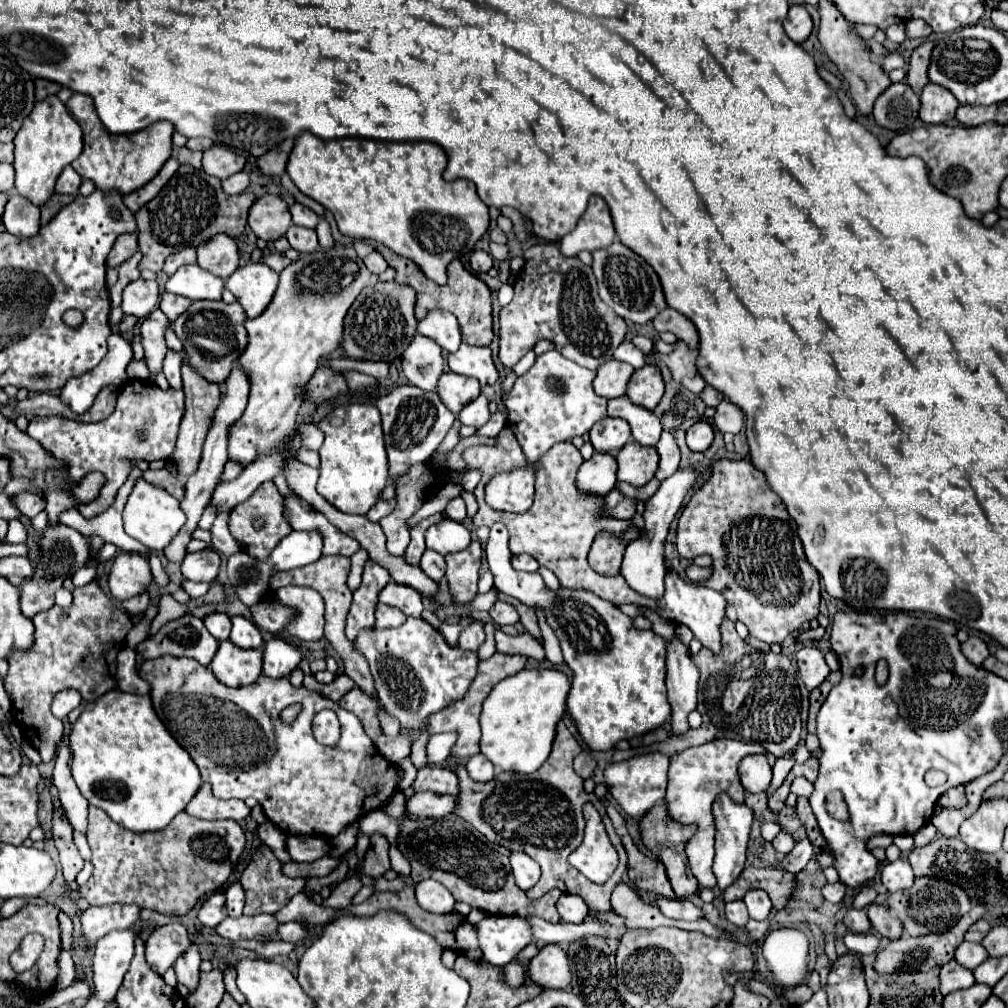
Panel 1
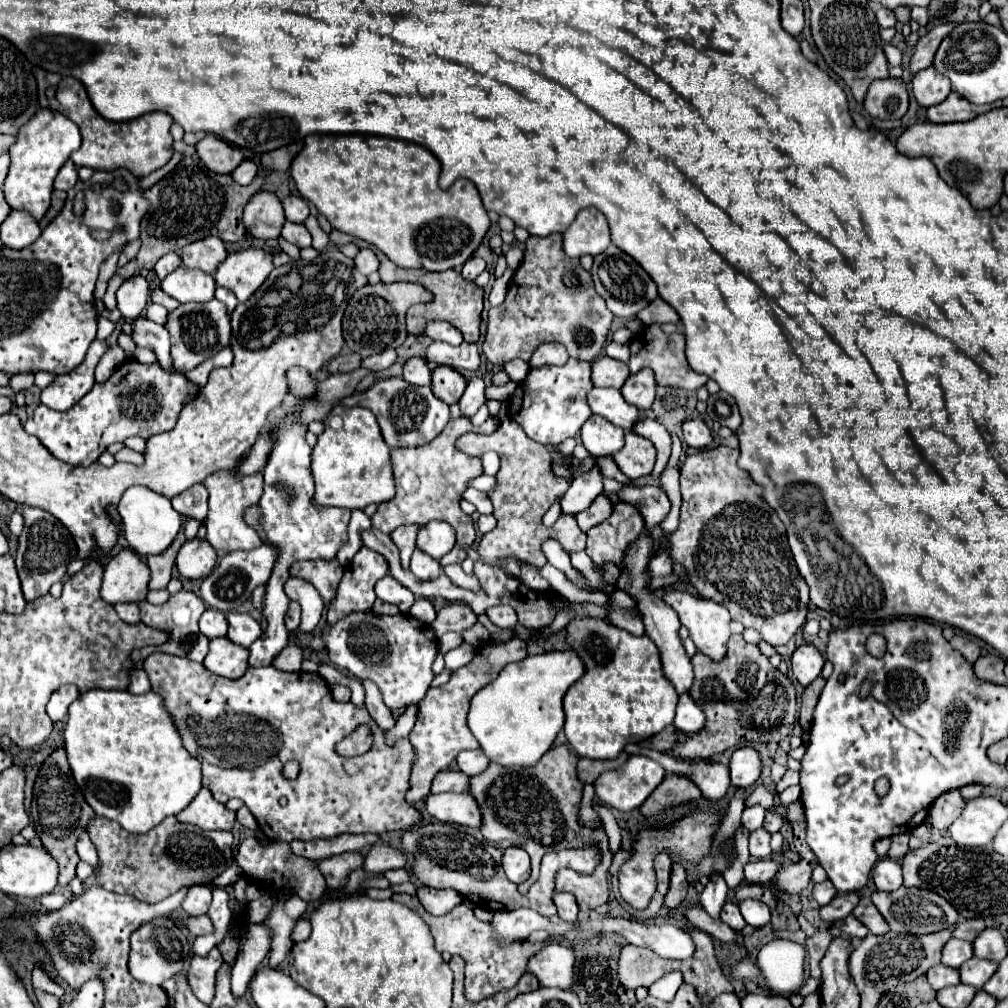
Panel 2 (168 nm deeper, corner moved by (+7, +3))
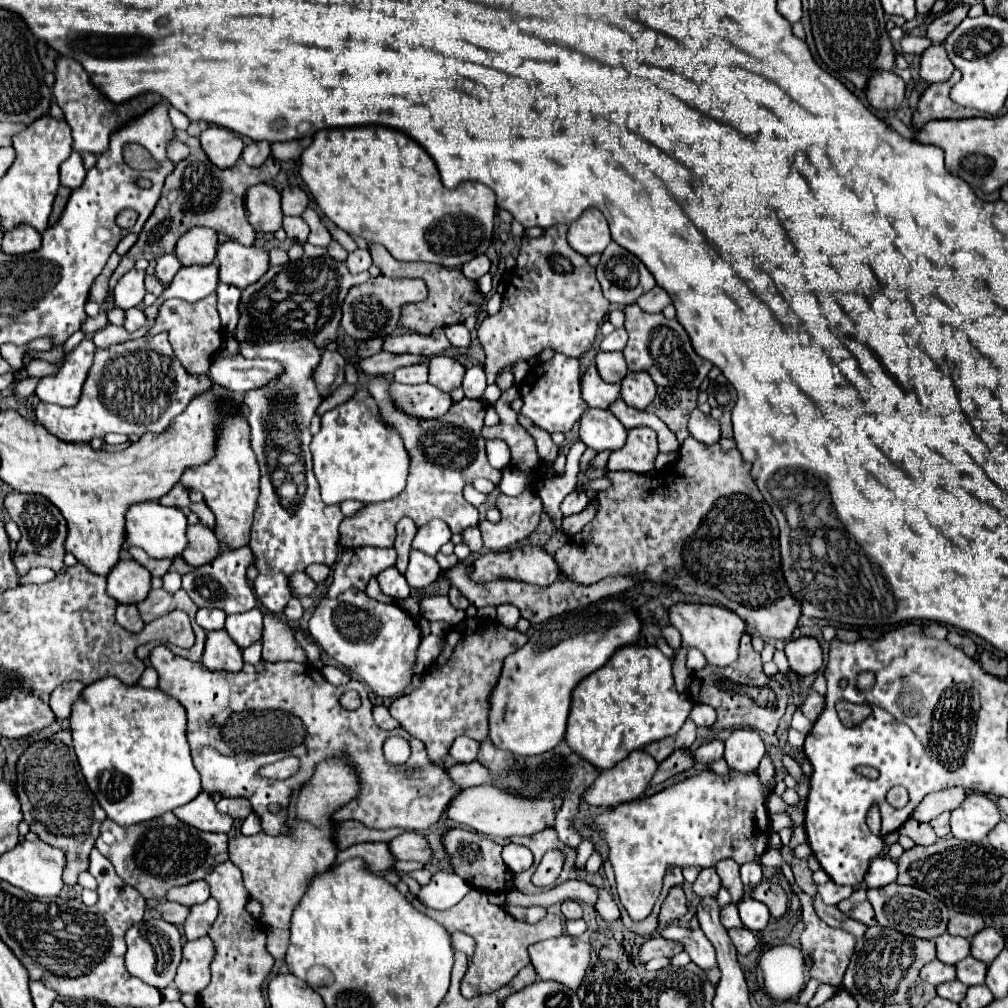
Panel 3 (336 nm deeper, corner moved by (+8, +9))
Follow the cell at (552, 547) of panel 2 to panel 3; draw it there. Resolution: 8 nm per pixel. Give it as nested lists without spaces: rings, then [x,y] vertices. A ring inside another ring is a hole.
[[[577,440],[569,454],[567,454],[567,466],[565,466],[565,474],[562,477],[553,476],[553,478],[542,479],[537,486],[537,494],[543,500],[543,508],[549,516],[551,522],[555,520],[563,520],[563,514],[559,510],[559,504],[563,502],[563,498],[573,492],[577,488],[579,474],[579,458],[585,452],[585,444],[581,440]]]

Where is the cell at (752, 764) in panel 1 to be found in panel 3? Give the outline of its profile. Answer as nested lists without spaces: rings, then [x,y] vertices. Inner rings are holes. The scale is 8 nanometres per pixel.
[[[733,730],[733,734],[725,742],[725,760],[729,768],[741,774],[755,772],[763,756],[765,746],[755,730]]]

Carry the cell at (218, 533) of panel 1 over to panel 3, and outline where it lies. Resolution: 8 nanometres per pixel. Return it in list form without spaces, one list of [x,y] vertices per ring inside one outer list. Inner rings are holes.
[[[243,414],[227,416],[221,422],[217,454],[207,464],[189,468],[181,476],[181,484],[205,496],[205,504],[215,514],[215,536],[229,548],[243,548],[249,544],[249,530],[259,496],[259,464],[251,450],[251,432]]]

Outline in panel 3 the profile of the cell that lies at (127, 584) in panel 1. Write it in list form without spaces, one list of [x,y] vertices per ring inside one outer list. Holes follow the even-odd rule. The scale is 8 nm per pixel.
[[[119,560],[107,576],[107,594],[121,604],[139,604],[151,590],[151,574],[135,560]]]

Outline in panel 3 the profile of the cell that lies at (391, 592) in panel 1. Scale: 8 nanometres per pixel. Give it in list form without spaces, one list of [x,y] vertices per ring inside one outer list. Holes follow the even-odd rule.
[[[395,566],[383,570],[383,572],[377,576],[377,582],[379,582],[381,590],[383,590],[387,596],[395,598],[395,600],[399,600],[399,598],[409,598],[409,594],[411,594],[411,586],[407,584],[405,576],[399,574],[399,570],[397,570]]]

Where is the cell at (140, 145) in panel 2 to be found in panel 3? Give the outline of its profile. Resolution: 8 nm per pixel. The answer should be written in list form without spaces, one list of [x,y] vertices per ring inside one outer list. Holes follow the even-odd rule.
[[[57,58],[57,70],[54,71],[55,83],[53,84],[53,96],[57,104],[61,106],[65,120],[69,122],[73,130],[73,150],[75,152],[91,152],[91,154],[103,154],[109,148],[109,136],[117,132],[121,126],[125,126],[131,118],[143,116],[149,108],[155,104],[161,104],[161,96],[147,94],[147,96],[137,96],[135,100],[127,104],[109,104],[101,96],[101,92],[91,84],[87,72],[83,66],[71,58]]]

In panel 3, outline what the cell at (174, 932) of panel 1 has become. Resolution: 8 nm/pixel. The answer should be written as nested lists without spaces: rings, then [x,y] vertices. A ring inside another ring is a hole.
[[[149,914],[145,920],[133,924],[127,930],[125,940],[127,940],[127,954],[125,954],[127,972],[159,990],[167,988],[173,982],[175,970],[181,962],[181,946],[183,944],[181,944],[181,932],[177,930],[177,926],[171,922],[165,922],[161,916]]]

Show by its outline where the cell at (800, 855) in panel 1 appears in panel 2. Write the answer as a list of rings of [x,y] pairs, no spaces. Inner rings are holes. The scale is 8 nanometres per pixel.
[[[756,860],[744,866],[744,876],[750,884],[768,884],[778,870],[780,866],[774,860]]]

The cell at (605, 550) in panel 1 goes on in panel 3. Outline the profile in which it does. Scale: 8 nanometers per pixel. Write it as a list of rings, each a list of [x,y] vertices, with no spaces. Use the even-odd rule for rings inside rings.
[[[687,438],[681,446],[681,456],[675,464],[657,472],[653,478],[645,478],[635,472],[609,472],[611,488],[597,492],[599,502],[597,516],[583,528],[581,538],[571,538],[555,560],[567,576],[581,584],[593,584],[607,576],[637,574],[641,580],[675,584],[683,592],[709,598],[713,604],[733,610],[755,628],[763,638],[787,640],[801,616],[801,602],[791,596],[791,590],[783,578],[781,554],[779,554],[779,526],[777,520],[749,476],[751,466],[741,458],[735,448],[735,440],[721,438],[719,442],[705,446],[695,438]]]

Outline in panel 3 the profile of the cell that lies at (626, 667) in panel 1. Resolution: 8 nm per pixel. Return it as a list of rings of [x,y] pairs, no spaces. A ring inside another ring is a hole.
[[[621,646],[605,666],[575,686],[565,732],[569,748],[599,770],[607,770],[631,750],[675,734],[687,720],[693,700],[675,690],[671,664],[657,646]]]

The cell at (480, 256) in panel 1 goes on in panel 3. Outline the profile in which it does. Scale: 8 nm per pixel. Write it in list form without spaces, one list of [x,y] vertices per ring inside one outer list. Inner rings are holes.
[[[475,256],[473,260],[463,264],[463,274],[469,280],[477,280],[487,272],[489,272],[489,258],[487,256]]]

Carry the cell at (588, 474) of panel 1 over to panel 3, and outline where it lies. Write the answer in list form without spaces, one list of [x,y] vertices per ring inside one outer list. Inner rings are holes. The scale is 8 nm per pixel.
[[[575,490],[575,492],[571,492],[571,494],[561,502],[561,512],[563,512],[563,516],[571,516],[571,514],[581,512],[587,504],[589,504],[587,492]]]

